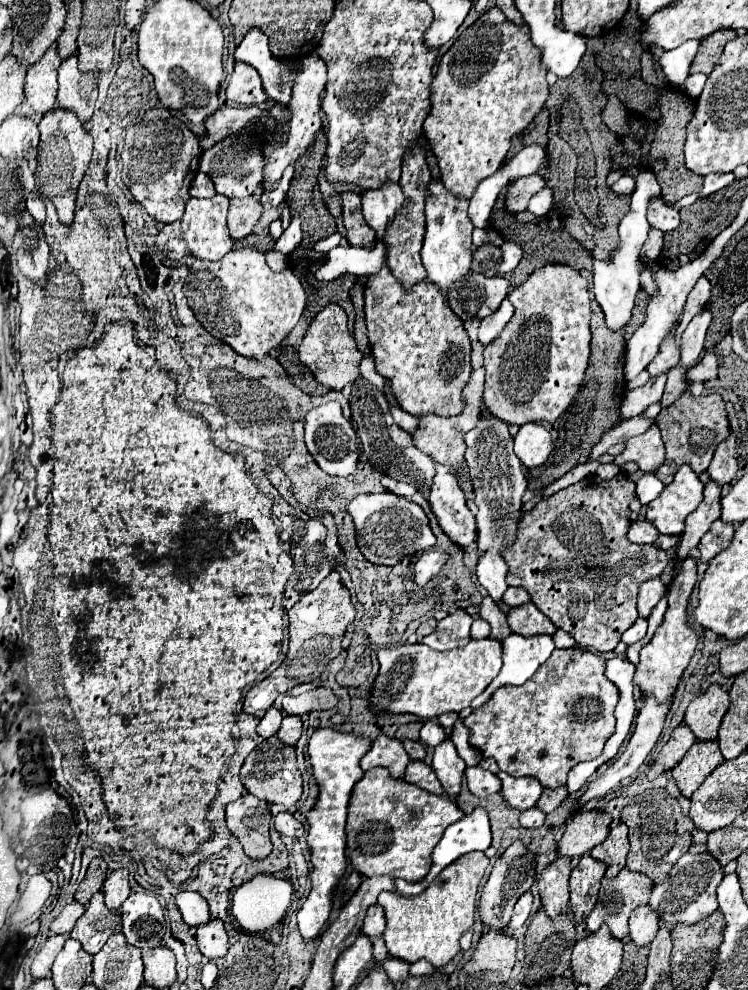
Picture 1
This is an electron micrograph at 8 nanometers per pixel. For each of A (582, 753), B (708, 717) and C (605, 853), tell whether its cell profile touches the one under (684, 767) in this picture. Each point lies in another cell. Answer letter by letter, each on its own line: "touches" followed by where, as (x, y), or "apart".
A: apart
B: touches (706, 739)
C: apart

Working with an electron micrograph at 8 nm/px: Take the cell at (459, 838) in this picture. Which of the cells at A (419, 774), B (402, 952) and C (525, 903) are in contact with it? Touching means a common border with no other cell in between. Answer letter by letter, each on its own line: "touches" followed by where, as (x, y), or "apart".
A: apart
B: touches (437, 875)
C: apart

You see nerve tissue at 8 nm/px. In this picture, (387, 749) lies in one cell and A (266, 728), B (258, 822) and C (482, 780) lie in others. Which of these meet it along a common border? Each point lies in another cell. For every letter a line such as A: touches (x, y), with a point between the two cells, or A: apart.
A: apart
B: apart
C: apart

